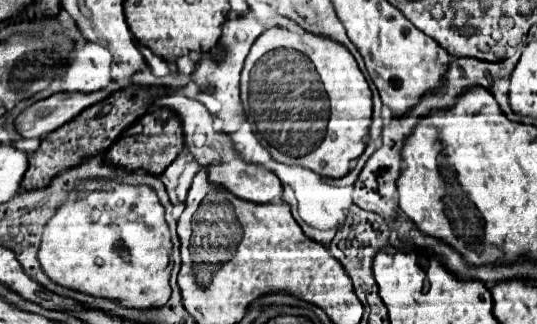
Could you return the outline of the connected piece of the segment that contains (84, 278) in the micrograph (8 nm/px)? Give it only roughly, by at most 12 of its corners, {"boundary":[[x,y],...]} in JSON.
{"boundary":[[81,182],[43,232],[59,286],[125,308],[171,296],[149,186]]}

